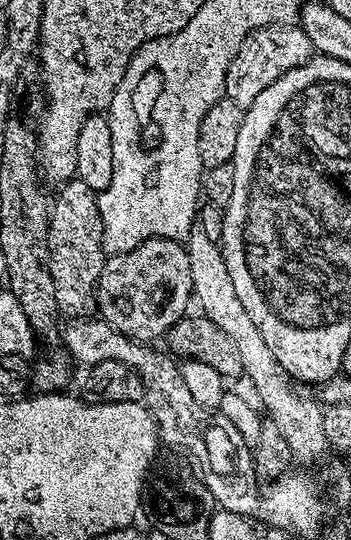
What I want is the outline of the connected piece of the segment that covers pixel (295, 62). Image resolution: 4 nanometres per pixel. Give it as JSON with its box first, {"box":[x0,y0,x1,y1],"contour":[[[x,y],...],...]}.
{"box":[224,24,314,110],"contour":[[[288,24],[256,28],[244,39],[242,46],[238,46],[230,62],[224,83],[224,96],[236,103],[239,108],[246,110],[255,102],[258,94],[262,94],[262,90],[275,86],[278,78],[308,63],[313,56],[314,45],[303,27]]]}

